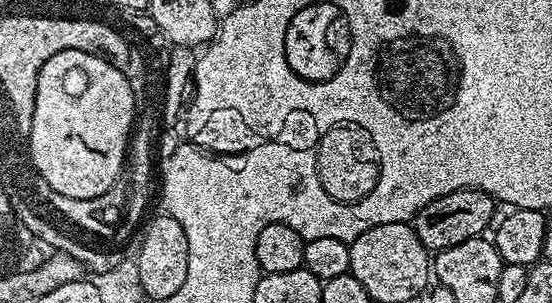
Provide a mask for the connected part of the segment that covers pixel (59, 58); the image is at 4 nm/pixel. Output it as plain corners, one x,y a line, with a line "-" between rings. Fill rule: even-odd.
84,51
52,55
38,72
29,164
68,199
90,200
104,195
123,176
127,164
123,142
126,132
135,126
134,106
136,100
119,66

